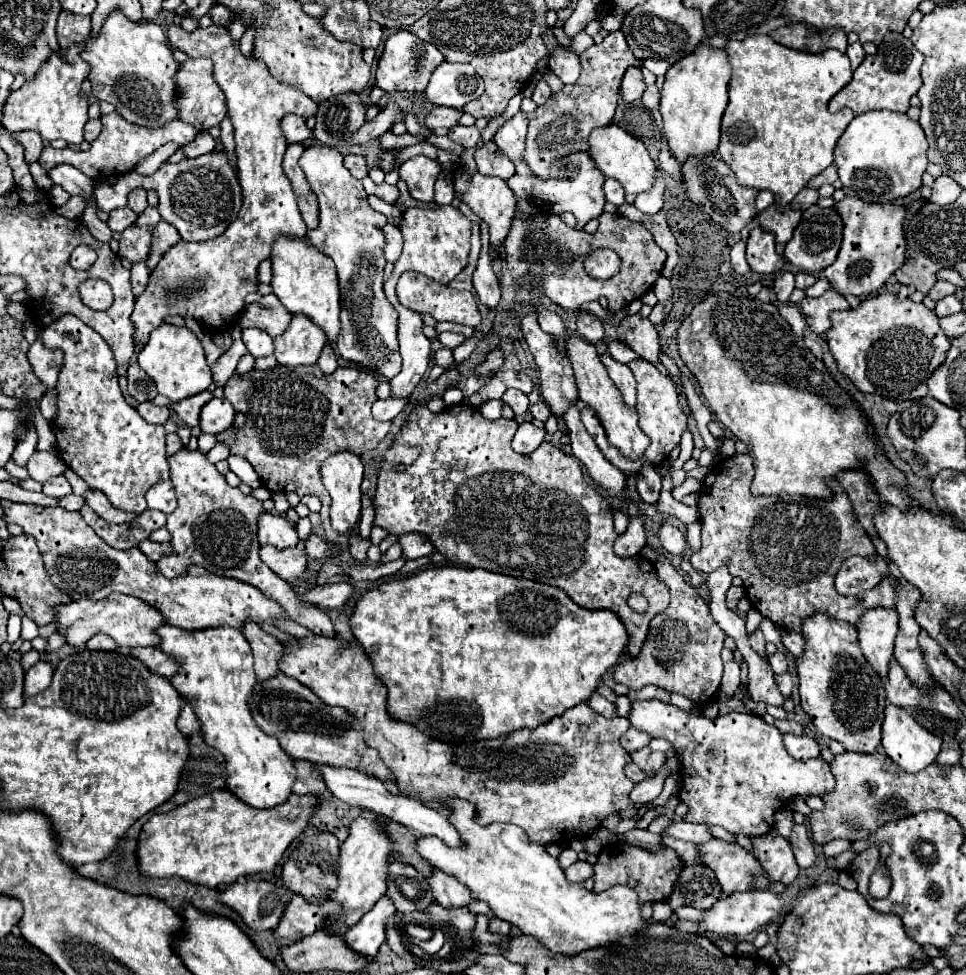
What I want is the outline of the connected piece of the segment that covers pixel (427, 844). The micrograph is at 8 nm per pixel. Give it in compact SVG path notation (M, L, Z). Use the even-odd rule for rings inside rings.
M445 799L445 805L449 805L449 821L459 831L459 837L463 839L463 847L451 849L441 839L435 837L419 837L417 839L417 851L427 859L433 867L445 871L447 875L457 877L465 887L469 887L473 899L485 901L491 909L491 913L515 927L521 929L523 935L535 937L543 947L547 947L553 953L563 955L577 955L585 949L593 949L599 945L607 945L611 941L617 941L621 937L631 937L637 931L641 931L647 923L641 917L641 907L637 901L637 895L631 887L617 885L603 893L593 893L583 887L583 883L569 883L563 875L563 869L559 867L557 859L553 859L543 845L531 843L527 835L521 831L521 827L509 825L509 823L491 823L491 825L479 825L475 821L475 807L471 803L463 803L463 799Z

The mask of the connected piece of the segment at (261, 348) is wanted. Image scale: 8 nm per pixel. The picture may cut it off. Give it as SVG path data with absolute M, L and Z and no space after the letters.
M243 329L241 331L241 339L247 347L247 351L253 355L253 357L261 357L261 355L271 355L275 351L273 347L273 339L259 331L259 329Z

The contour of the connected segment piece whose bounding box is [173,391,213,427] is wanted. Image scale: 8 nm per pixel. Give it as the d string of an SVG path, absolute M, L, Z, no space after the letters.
M203 391L199 395L193 395L189 399L183 399L179 403L173 403L173 409L177 411L177 415L183 419L183 423L187 427L197 427L199 425L199 413L201 413L201 407L211 401L213 395L211 391Z

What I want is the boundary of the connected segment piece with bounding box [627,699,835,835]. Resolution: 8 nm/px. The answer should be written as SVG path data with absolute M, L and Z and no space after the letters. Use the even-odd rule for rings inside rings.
M651 699L631 701L627 719L637 731L667 739L675 753L679 753L683 775L679 799L691 809L685 817L689 823L719 825L733 835L765 835L773 827L775 811L787 799L797 795L823 795L835 785L835 777L823 757L809 761L793 759L783 745L781 731L751 713L731 711L707 719Z

